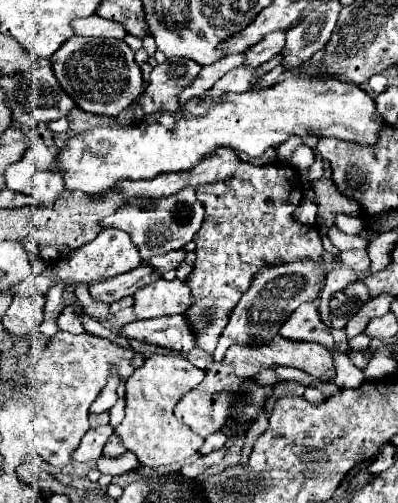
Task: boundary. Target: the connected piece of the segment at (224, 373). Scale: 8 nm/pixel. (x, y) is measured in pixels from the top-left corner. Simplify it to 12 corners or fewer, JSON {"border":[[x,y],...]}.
{"border":[[275,335],[269,345],[233,343],[175,417],[207,437],[229,417],[241,381],[273,365],[315,379],[335,375],[323,345]]}

